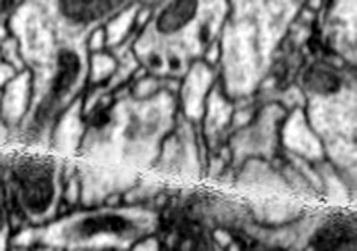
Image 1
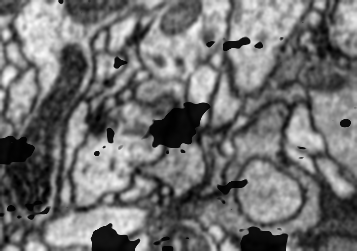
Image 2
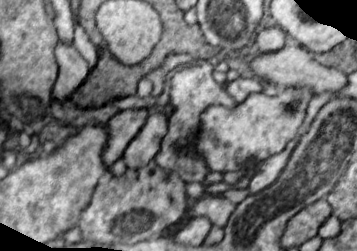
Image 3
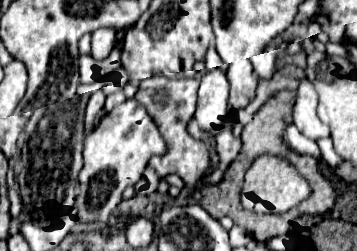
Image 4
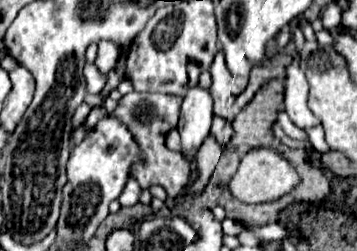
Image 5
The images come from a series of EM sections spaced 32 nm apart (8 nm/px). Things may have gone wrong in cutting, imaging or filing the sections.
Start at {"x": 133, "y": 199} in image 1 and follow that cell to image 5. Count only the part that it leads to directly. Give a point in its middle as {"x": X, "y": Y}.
{"x": 131, "y": 193}

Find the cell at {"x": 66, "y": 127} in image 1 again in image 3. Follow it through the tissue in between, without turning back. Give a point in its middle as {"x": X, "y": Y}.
{"x": 269, "y": 169}

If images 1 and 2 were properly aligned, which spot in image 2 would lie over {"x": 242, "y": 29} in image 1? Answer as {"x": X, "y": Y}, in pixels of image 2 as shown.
{"x": 247, "y": 30}

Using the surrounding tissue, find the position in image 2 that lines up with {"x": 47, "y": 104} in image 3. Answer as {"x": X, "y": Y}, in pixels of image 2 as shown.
{"x": 306, "y": 87}

